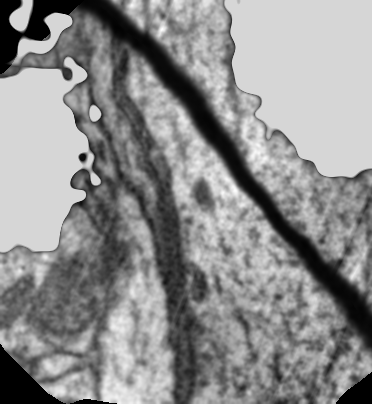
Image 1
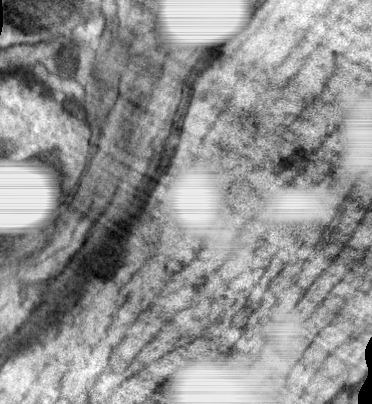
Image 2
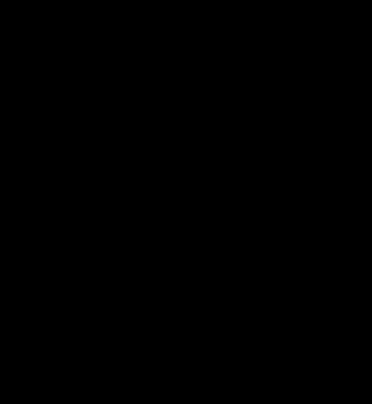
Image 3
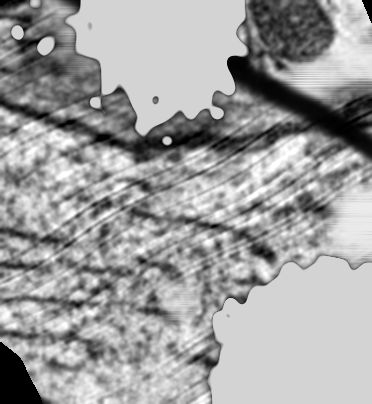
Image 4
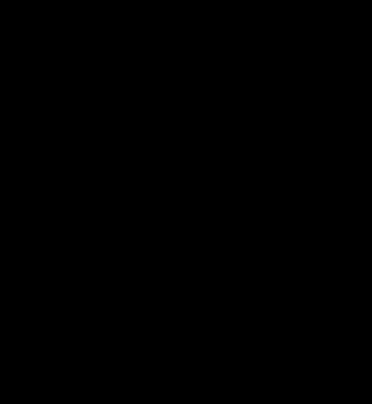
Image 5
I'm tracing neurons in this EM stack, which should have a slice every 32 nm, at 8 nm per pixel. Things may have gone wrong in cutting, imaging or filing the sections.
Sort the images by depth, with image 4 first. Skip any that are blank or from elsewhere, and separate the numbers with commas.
4, 2, 1

